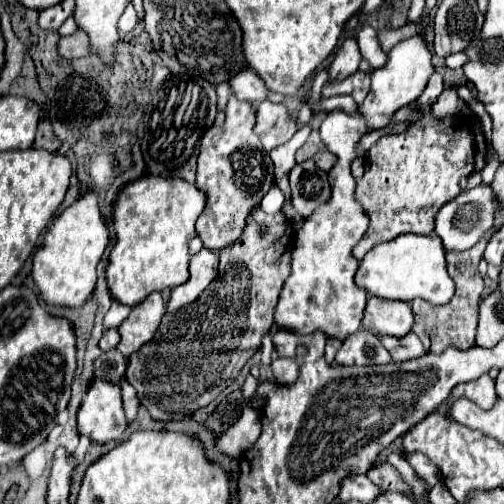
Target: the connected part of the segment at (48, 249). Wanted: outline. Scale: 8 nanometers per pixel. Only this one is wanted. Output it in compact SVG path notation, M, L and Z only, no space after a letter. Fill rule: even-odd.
M90 189L54 219L44 233L44 243L34 255L32 279L44 301L62 307L82 307L96 287L96 265L108 243L110 233L98 207L98 193L96 189Z

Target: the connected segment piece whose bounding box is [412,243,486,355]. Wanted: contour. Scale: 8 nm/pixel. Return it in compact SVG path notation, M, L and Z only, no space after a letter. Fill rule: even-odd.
M478 243L478 247L472 247L470 251L462 251L458 255L446 255L448 273L456 281L456 293L450 303L438 307L424 299L412 301L412 311L414 311L412 331L420 337L420 341L424 343L428 353L440 355L448 347L458 347L458 349L474 347L476 325L478 325L478 303L480 303L480 295L484 289L484 281L478 271L478 263L480 263L484 249L486 249L486 243Z

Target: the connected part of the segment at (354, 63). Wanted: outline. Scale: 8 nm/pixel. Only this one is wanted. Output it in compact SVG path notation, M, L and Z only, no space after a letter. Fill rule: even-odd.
M354 37L344 39L342 45L340 45L340 49L338 49L336 55L334 55L334 61L332 61L330 67L328 67L328 83L332 83L332 81L342 81L342 79L346 79L348 75L352 75L354 71L358 71L360 61L362 61L362 57L360 57L356 39L354 39Z

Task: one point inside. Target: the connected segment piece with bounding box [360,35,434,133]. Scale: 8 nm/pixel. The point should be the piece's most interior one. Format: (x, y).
(409, 66)

